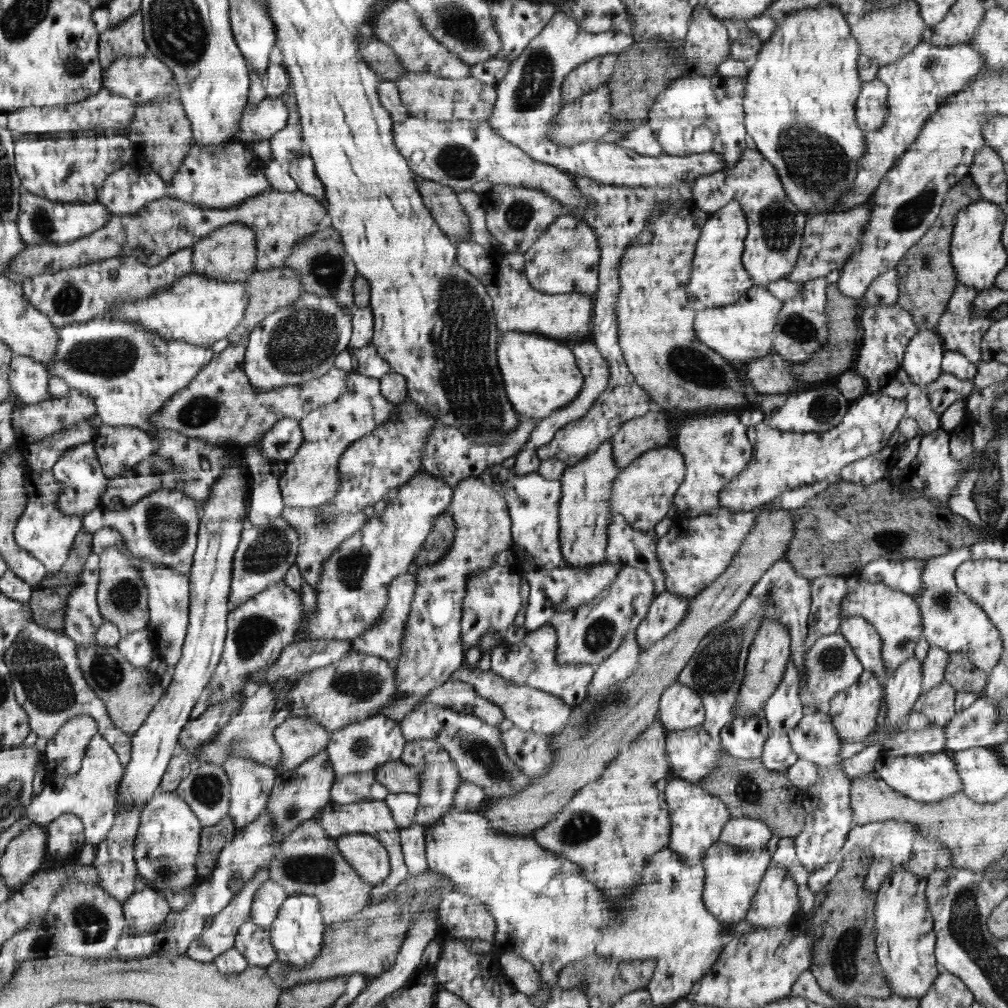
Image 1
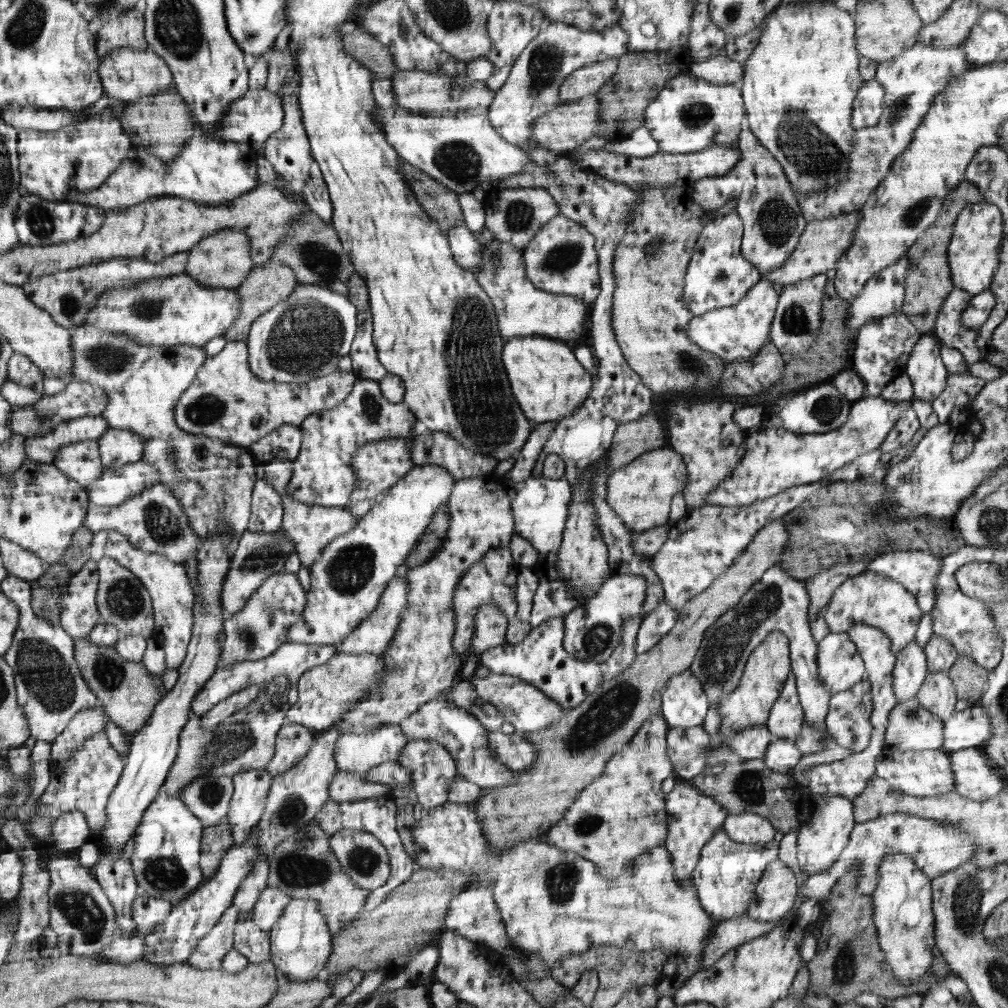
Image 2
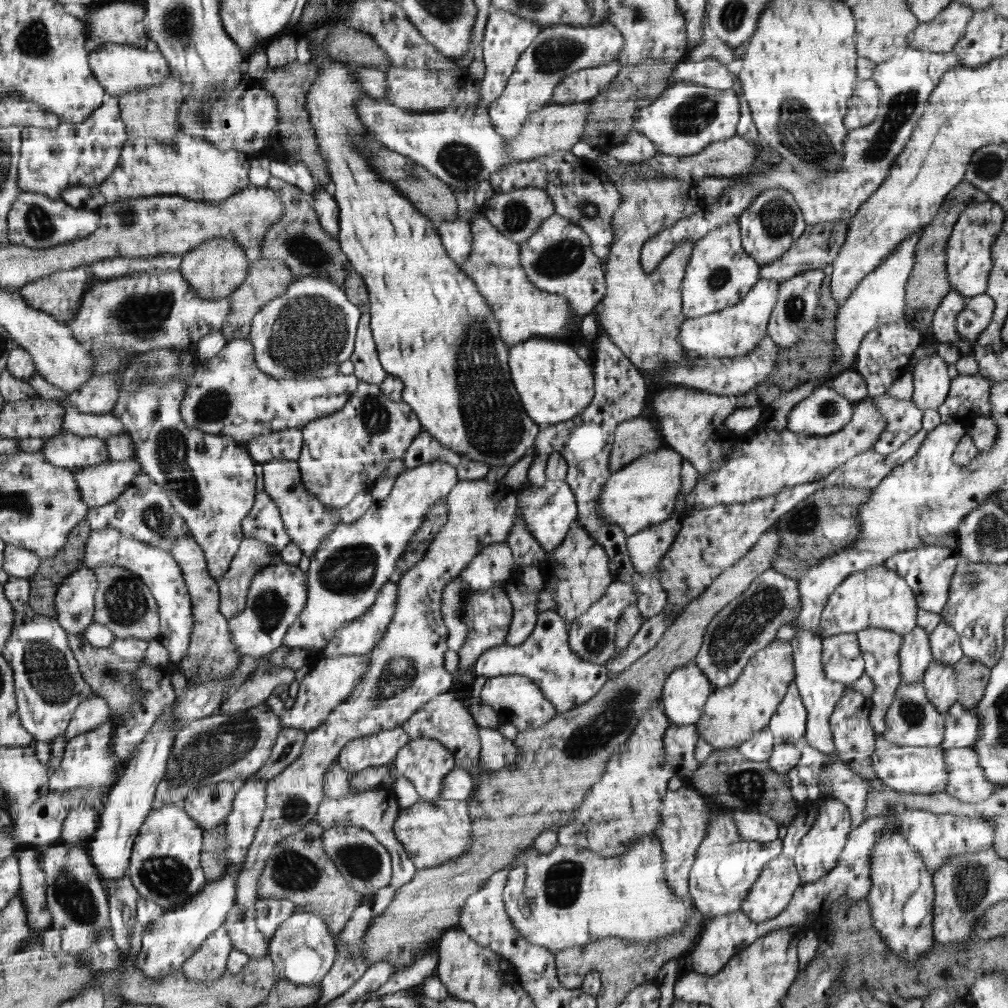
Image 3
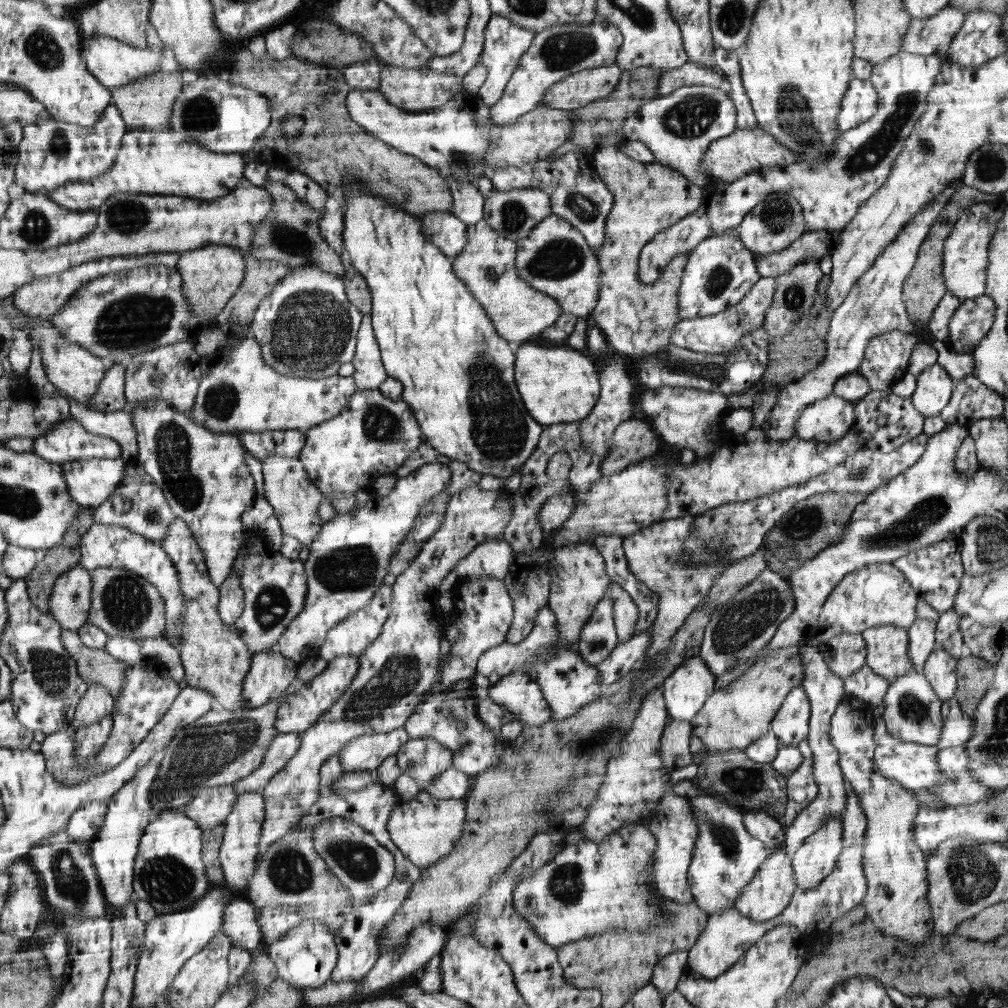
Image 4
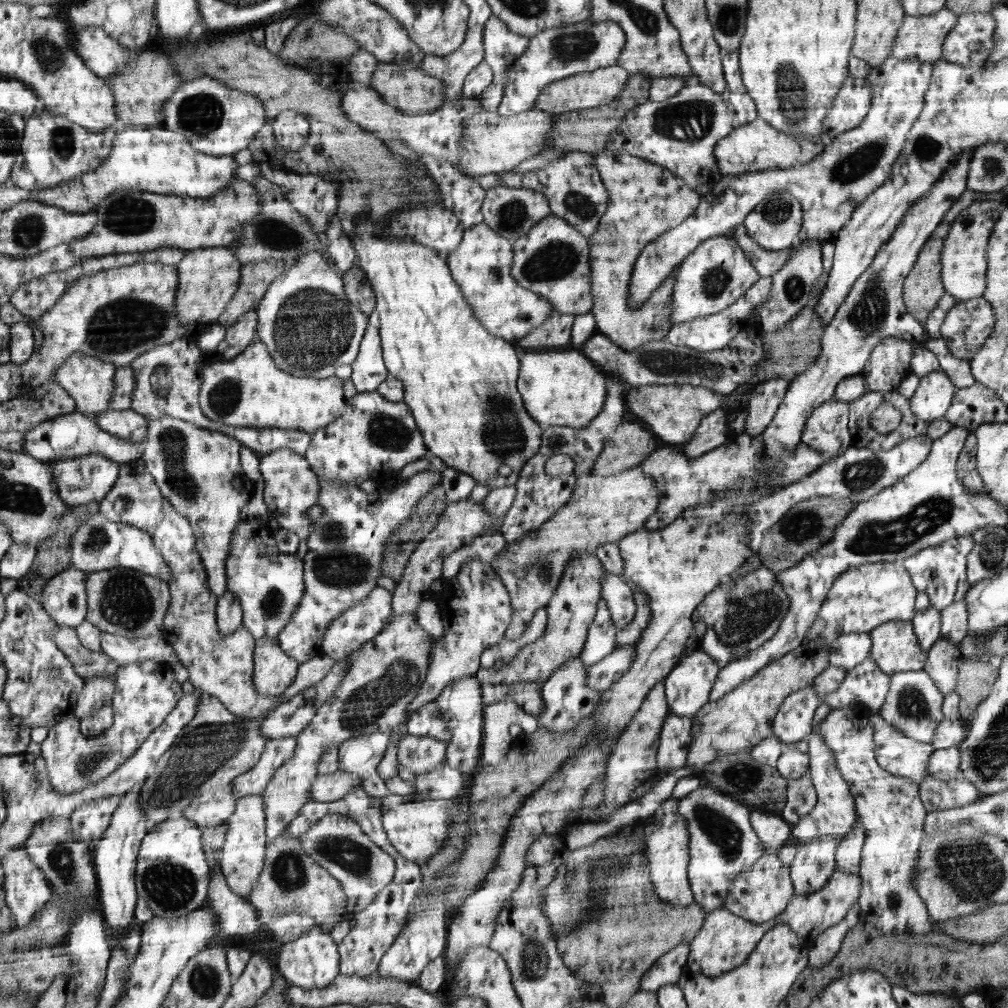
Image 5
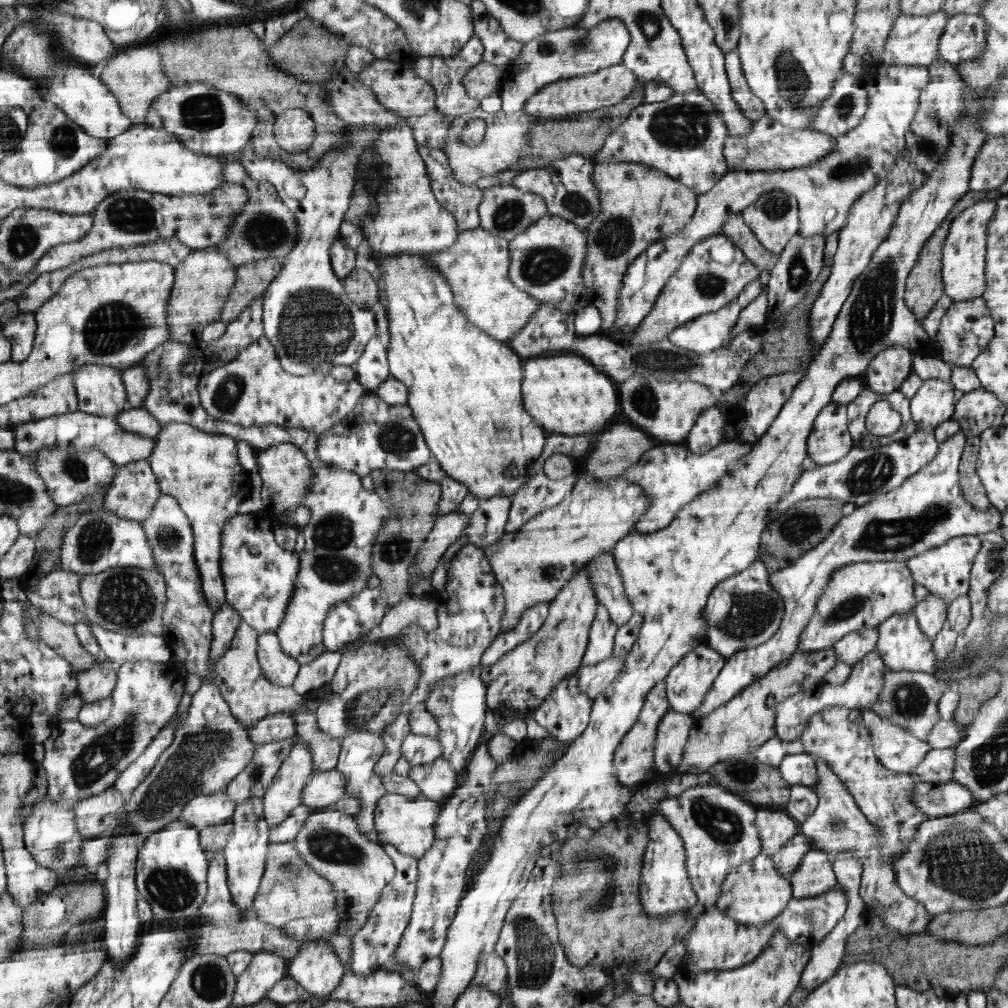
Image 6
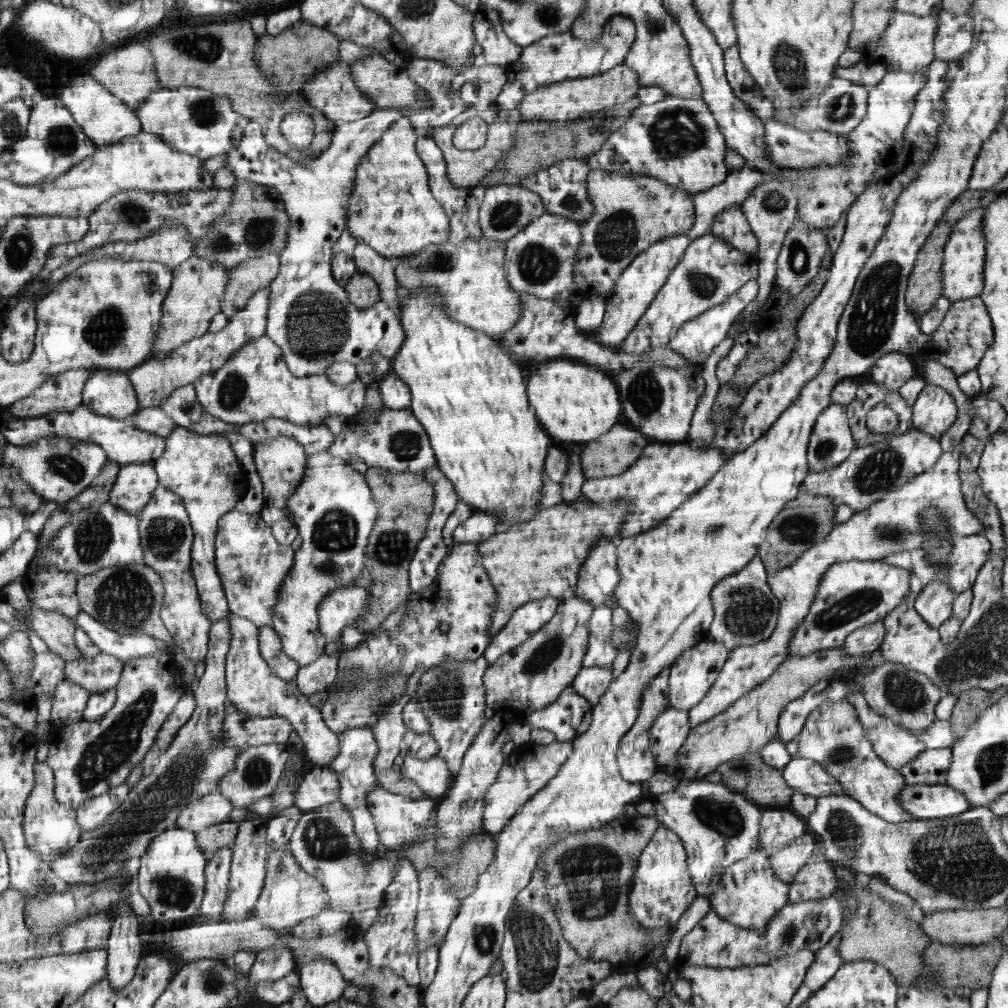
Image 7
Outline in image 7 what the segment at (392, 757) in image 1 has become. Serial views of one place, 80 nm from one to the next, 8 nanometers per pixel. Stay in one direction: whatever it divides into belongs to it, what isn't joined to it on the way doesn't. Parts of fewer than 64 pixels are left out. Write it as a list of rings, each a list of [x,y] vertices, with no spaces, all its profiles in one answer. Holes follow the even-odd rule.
[[[349,728],[339,736],[339,753],[329,764],[328,768],[337,772],[342,785],[339,800],[354,817],[355,833],[359,843],[364,847],[365,863],[375,861],[375,852],[381,847],[378,830],[375,828],[375,819],[370,806],[367,804],[367,794],[379,785],[378,776],[374,769],[375,758],[379,754],[379,743],[375,733],[370,728]]]

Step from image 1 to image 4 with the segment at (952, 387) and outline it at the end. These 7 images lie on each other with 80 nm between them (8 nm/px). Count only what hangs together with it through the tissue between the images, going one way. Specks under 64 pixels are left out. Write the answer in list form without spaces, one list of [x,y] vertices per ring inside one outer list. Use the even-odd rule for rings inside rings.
[[[973,374],[955,383],[948,405],[939,418],[947,425],[972,426],[978,419],[1000,419],[1004,400]]]

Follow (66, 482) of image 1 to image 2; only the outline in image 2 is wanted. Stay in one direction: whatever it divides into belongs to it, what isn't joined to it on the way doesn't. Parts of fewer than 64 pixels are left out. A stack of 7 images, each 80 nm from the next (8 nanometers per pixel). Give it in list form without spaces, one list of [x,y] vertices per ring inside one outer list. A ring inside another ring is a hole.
[[[81,441],[60,447],[54,458],[54,467],[64,472],[64,476],[72,479],[88,494],[86,487],[102,477],[102,458],[98,442]]]

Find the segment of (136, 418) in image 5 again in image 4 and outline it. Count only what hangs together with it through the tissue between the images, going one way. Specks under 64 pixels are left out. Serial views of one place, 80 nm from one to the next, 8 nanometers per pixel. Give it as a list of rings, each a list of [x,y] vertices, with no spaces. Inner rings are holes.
[[[74,398],[70,401],[70,419],[76,419],[90,434],[109,437],[118,442],[122,456],[128,462],[135,461],[138,454],[136,425],[132,423],[132,414],[126,410],[99,412],[88,410]]]

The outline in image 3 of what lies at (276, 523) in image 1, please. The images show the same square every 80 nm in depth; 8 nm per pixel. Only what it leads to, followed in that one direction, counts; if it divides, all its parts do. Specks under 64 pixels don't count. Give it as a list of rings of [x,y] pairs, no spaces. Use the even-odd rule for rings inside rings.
[[[244,535],[238,554],[226,574],[218,581],[219,609],[227,620],[246,608],[255,574],[280,558],[280,551],[274,546]]]

